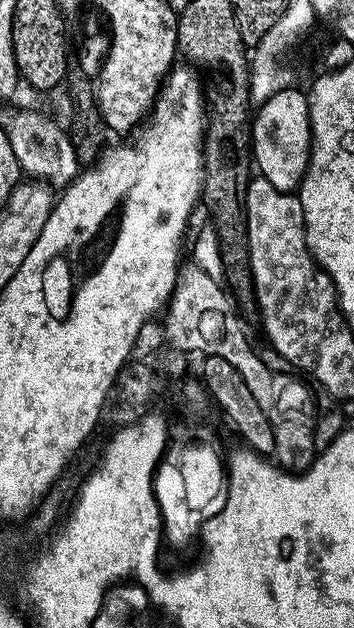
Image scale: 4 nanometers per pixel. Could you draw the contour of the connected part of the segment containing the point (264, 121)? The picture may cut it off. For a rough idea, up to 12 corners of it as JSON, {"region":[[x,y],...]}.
{"region":[[278,90],[250,120],[255,171],[299,189],[312,153],[307,95]]}

